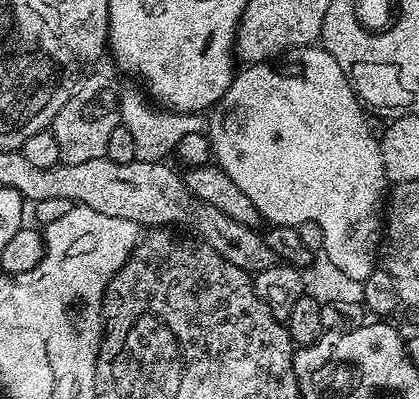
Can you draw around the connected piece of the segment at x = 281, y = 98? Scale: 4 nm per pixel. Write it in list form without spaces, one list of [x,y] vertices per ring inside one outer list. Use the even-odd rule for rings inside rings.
[[[311,46],[303,48],[297,53],[298,60],[302,65],[295,72],[281,72],[280,69],[274,68],[273,63],[251,64],[243,67],[235,75],[234,80],[228,86],[228,90],[222,95],[217,104],[214,105],[208,116],[208,135],[210,138],[210,151],[217,167],[222,168],[252,198],[252,206],[260,210],[263,221],[270,224],[292,224],[297,226],[302,222],[318,222],[324,230],[324,244],[322,252],[332,260],[348,277],[366,280],[368,274],[376,266],[374,255],[379,255],[380,245],[384,240],[384,201],[388,196],[388,181],[384,174],[384,158],[382,157],[382,146],[379,137],[368,130],[368,116],[364,111],[364,105],[359,100],[354,88],[348,82],[344,70],[340,70],[336,58],[328,54],[326,49],[321,46]]]

